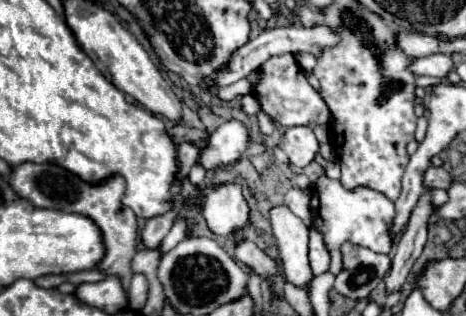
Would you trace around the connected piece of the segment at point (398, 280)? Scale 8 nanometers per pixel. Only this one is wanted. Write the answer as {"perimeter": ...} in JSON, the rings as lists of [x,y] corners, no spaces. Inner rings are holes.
{"perimeter":[[[425,191],[423,197],[419,199],[419,205],[411,213],[409,225],[407,225],[401,241],[397,243],[397,253],[391,261],[391,269],[385,277],[385,295],[399,291],[403,287],[413,263],[421,255],[421,251],[427,243],[427,219],[431,213],[433,213],[431,195]]]}

